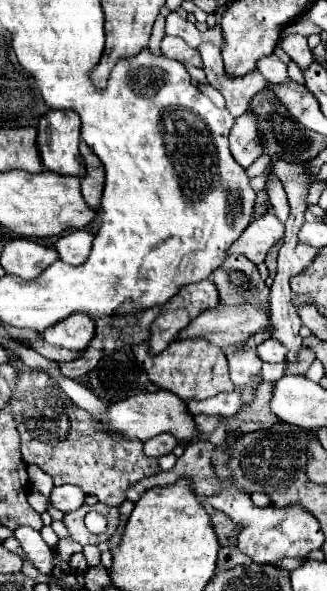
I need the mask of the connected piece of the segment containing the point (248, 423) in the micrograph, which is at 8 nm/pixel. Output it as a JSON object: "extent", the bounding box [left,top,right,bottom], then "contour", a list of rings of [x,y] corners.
{"extent":[225,382,281,432],"contour":[[[261,382],[257,398],[251,406],[245,406],[243,412],[235,414],[233,418],[225,418],[227,432],[239,428],[239,432],[257,432],[257,430],[269,430],[273,424],[279,424],[281,420],[269,410],[269,400],[273,396],[273,382]]]}

